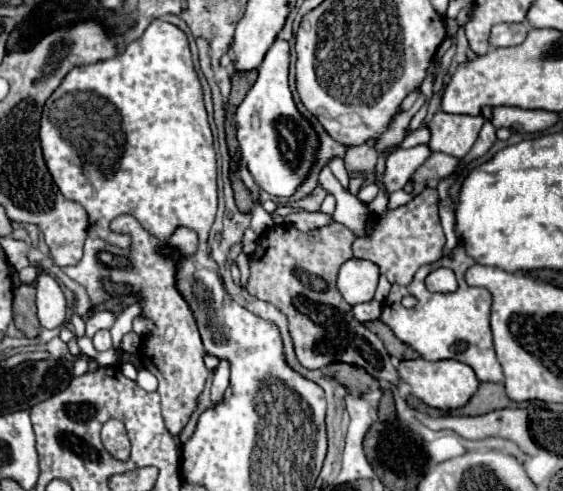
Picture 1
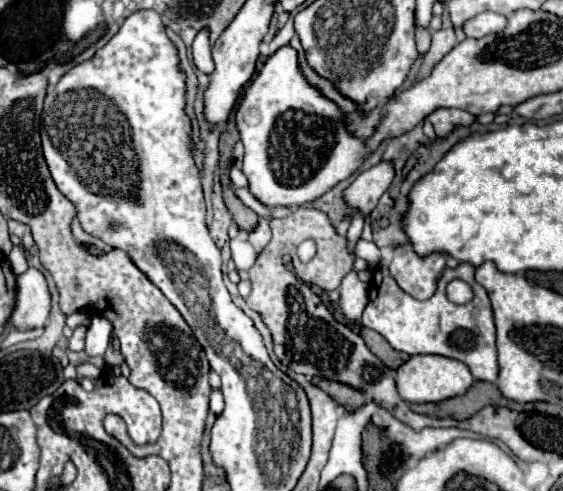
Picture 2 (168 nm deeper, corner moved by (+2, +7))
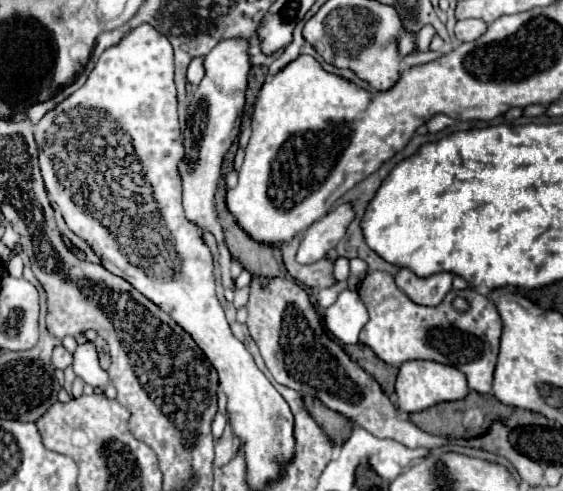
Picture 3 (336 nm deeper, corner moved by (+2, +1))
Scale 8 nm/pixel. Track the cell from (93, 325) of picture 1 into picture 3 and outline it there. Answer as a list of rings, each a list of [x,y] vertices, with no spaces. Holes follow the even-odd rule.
[[[56,346],[54,348],[54,354],[52,354],[52,362],[54,362],[54,366],[56,368],[60,368],[60,370],[64,370],[66,366],[70,366],[72,364],[72,354],[64,348],[64,346]]]

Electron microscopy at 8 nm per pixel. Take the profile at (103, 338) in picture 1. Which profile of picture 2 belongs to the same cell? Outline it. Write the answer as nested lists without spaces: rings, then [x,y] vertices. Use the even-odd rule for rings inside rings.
[[[92,316],[92,326],[86,332],[86,356],[94,358],[94,356],[102,356],[110,344],[110,334],[112,334],[112,326],[106,318],[102,316]]]

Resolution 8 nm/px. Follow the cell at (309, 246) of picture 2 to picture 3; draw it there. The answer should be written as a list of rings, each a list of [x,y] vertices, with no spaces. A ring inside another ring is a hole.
[[[350,202],[334,206],[324,218],[314,222],[306,230],[296,260],[300,264],[310,264],[316,262],[318,258],[324,258],[344,238],[352,220],[354,220],[354,208]]]

